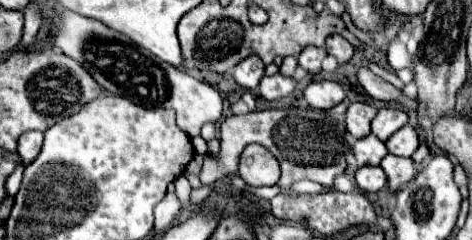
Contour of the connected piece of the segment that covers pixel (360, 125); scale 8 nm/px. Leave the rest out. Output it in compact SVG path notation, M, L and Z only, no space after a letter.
M351 103L345 113L345 127L347 131L359 139L371 133L371 121L377 115L377 109L369 103Z

